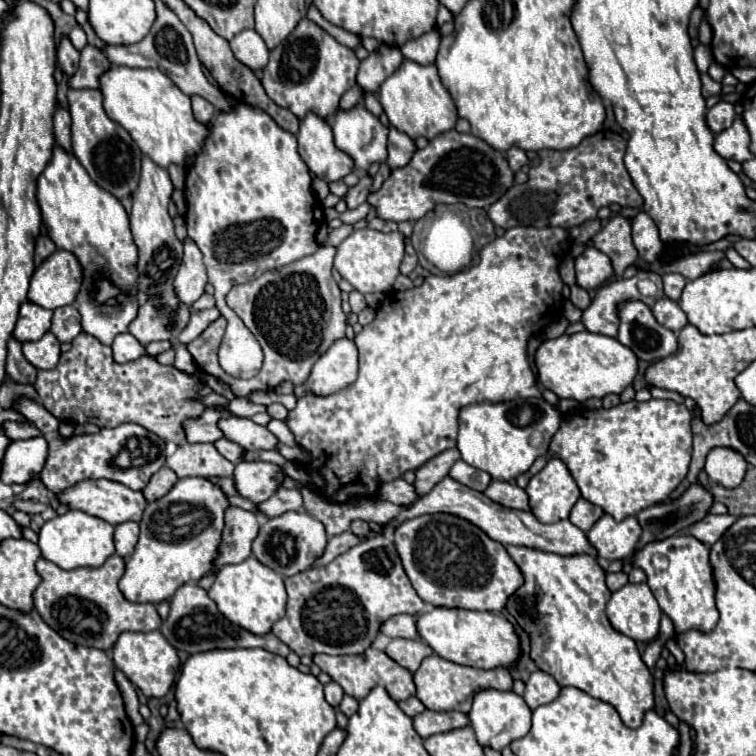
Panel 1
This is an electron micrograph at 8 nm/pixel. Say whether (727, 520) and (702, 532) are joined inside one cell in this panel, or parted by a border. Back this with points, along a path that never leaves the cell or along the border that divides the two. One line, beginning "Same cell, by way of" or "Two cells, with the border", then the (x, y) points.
Same cell, by way of (714, 528)

